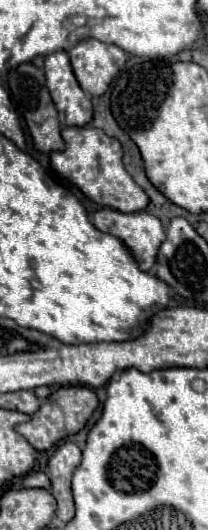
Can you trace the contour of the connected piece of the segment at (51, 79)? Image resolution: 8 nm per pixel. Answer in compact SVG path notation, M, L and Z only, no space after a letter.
M51 52L45 56L45 78L51 98L59 110L59 120L65 126L85 126L91 122L93 106L81 90L67 52Z

